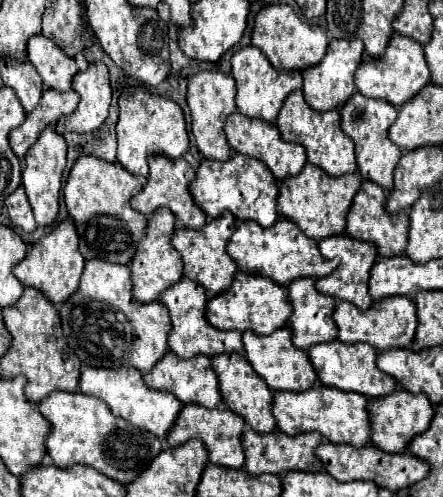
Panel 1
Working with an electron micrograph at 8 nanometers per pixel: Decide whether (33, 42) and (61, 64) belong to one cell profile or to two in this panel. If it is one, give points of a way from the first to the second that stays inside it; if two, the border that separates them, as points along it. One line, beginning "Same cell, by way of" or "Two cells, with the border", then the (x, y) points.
Same cell, by way of (63, 62)

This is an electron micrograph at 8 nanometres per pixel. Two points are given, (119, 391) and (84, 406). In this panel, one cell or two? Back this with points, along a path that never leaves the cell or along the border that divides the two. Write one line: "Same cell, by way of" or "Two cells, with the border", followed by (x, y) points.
Two cells, with the border (80, 392), (84, 393), (84, 395), (101, 399), (108, 405), (116, 417), (125, 419), (130, 425), (138, 429), (153, 433), (165, 444)

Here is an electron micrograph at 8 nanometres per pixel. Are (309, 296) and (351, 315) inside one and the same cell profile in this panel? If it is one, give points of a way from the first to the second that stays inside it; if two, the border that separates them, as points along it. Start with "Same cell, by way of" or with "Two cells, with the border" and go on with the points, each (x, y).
Two cells, with the border (338, 301), (335, 313), (333, 314), (334, 321), (336, 321), (336, 325), (338, 325), (339, 327), (338, 340)

